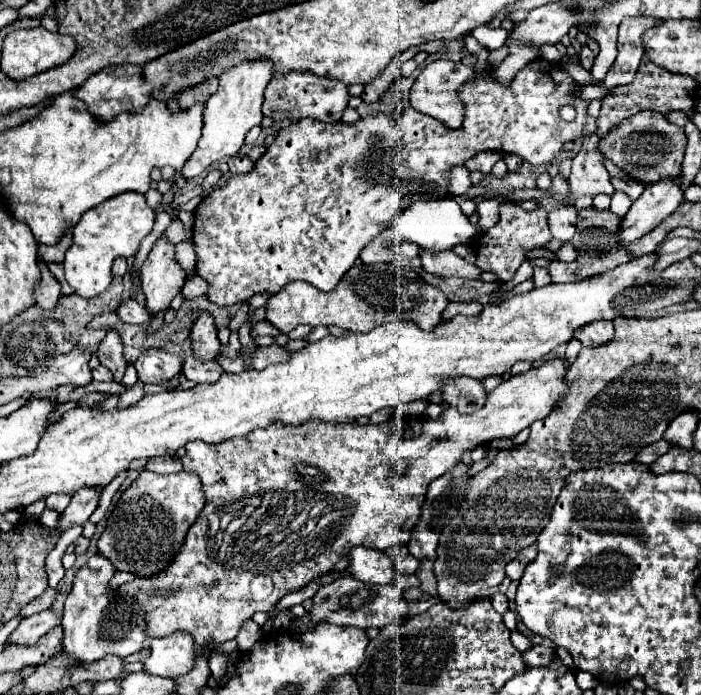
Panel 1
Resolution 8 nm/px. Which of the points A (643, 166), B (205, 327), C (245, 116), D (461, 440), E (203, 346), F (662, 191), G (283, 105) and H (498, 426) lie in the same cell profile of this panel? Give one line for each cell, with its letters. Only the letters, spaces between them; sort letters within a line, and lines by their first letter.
A
B E
C
D H
F
G

